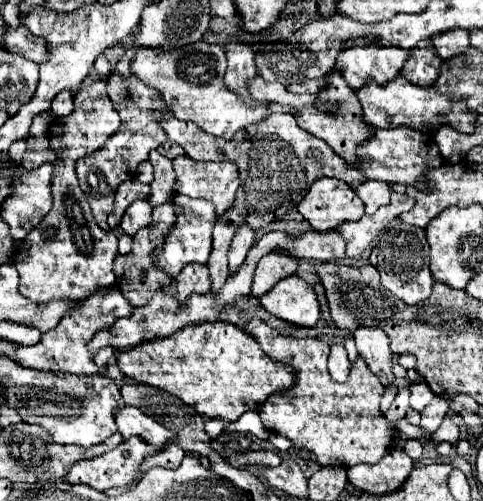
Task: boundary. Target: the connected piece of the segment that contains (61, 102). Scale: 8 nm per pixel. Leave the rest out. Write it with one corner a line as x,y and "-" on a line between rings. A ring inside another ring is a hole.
61,91
57,97
55,97
55,101
53,101
53,105
51,105
51,111
57,115
57,117
65,117
65,115
69,115
71,111
73,111
73,93
71,91

